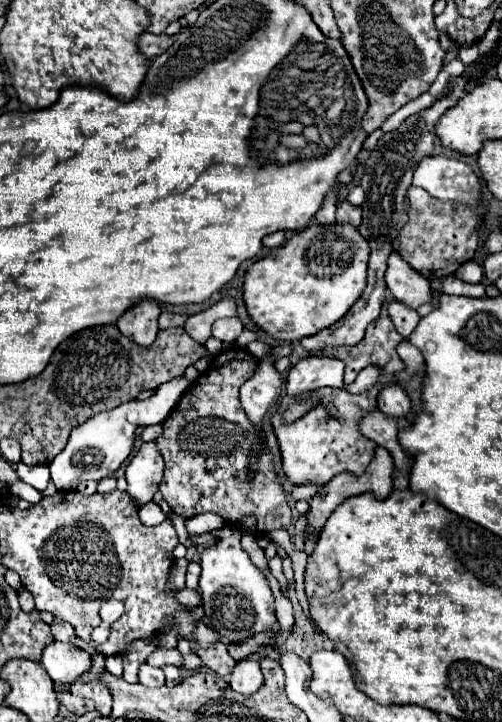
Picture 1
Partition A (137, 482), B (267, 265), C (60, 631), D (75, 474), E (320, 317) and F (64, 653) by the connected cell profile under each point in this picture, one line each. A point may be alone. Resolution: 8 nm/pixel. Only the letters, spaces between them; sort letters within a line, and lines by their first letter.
A
B E
C
D
F

